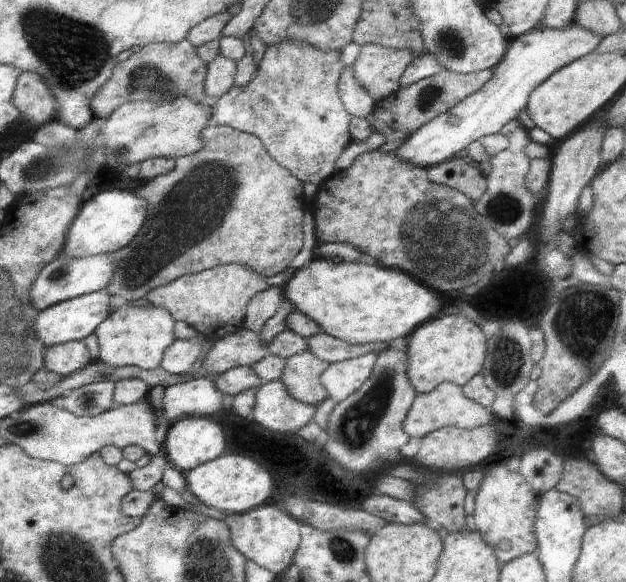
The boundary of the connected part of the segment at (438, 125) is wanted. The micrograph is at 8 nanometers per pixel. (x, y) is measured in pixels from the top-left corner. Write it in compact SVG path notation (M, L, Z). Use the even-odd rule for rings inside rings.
M541 22L513 39L507 54L493 68L492 77L476 93L420 126L394 153L408 165L423 168L452 159L475 140L499 133L509 121L517 122L526 108L528 96L539 84L572 60L593 52L603 39L600 34L588 31L576 22L562 29L551 28Z

